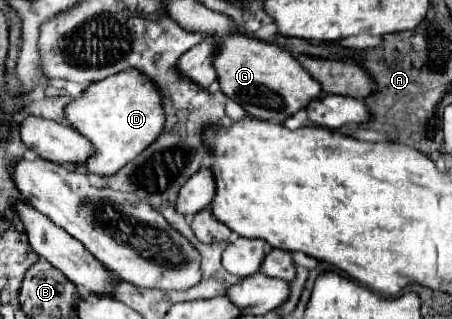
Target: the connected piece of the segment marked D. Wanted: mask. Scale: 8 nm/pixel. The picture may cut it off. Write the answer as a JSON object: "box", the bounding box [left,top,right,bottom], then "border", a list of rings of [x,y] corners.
{"box":[65,69,165,177],"border":[[[127,69],[93,83],[89,89],[85,89],[81,99],[75,99],[71,105],[67,105],[65,115],[67,121],[81,135],[85,135],[97,151],[95,159],[85,163],[83,169],[103,177],[115,175],[121,167],[143,153],[143,149],[147,149],[147,145],[161,135],[165,125],[163,95],[159,93],[159,87],[145,73],[135,69]]]}

